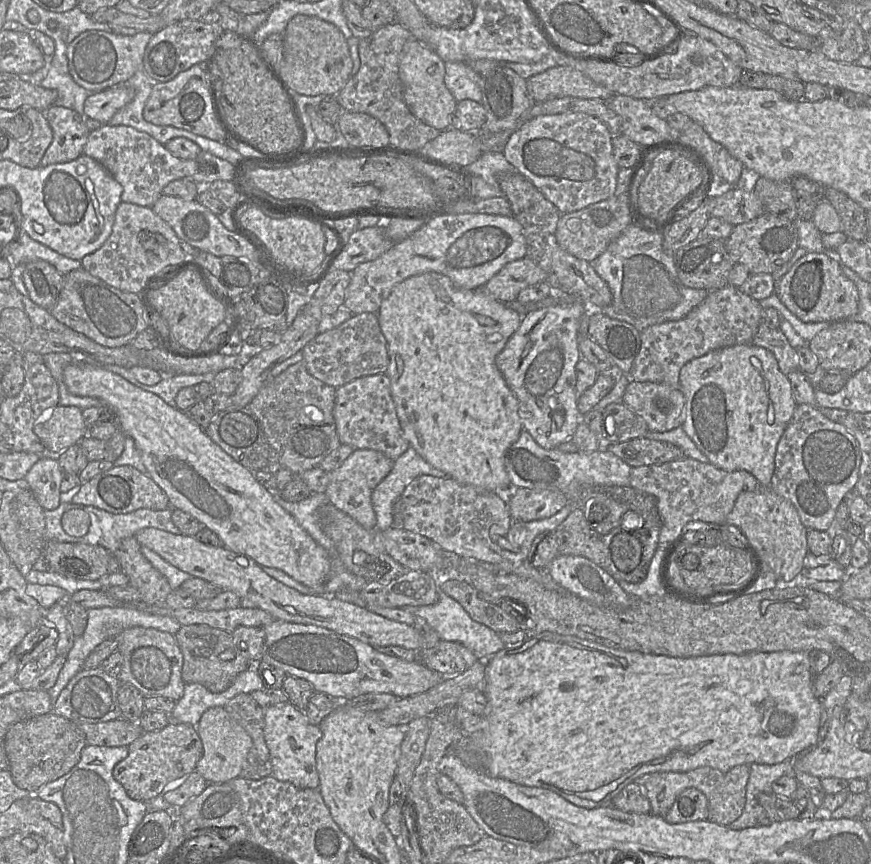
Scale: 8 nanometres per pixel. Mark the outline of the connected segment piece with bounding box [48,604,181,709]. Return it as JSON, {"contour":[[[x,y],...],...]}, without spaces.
{"contour":[[[122,604],[115,607],[90,608],[87,610],[87,616],[88,616],[87,626],[84,633],[81,636],[75,638],[73,647],[69,651],[66,657],[66,662],[59,674],[56,684],[48,691],[53,704],[53,709],[54,709],[54,703],[58,699],[62,690],[67,686],[69,681],[82,669],[84,661],[89,656],[89,654],[94,650],[94,648],[98,646],[100,643],[102,643],[103,641],[110,638],[115,638],[122,631],[137,626],[144,628],[154,628],[156,630],[167,632],[172,635],[175,635],[179,630],[179,628],[181,627],[181,624],[179,624],[177,621],[173,620],[170,617],[149,614],[145,611],[138,609],[133,605],[127,605],[127,604]]]}

